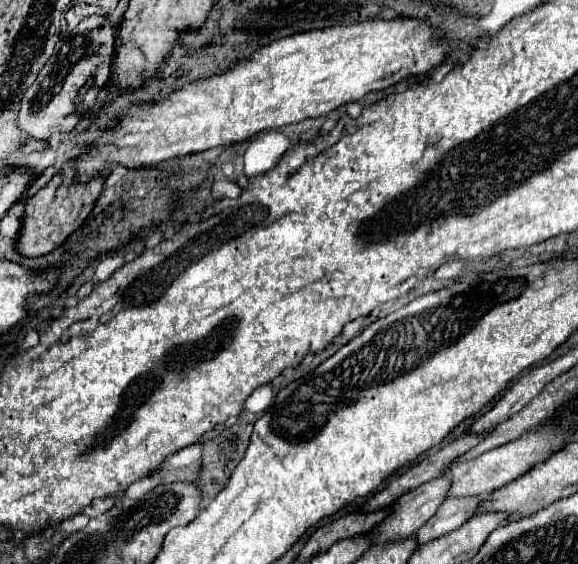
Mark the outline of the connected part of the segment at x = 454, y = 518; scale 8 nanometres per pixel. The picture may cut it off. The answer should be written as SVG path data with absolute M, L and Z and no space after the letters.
M483 497L447 499L437 509L437 513L425 525L421 525L419 531L413 535L417 541L417 547L421 547L421 545L425 545L425 543L429 543L441 535L447 535L449 531L459 529L469 519L469 515L473 515L473 511L481 499Z

